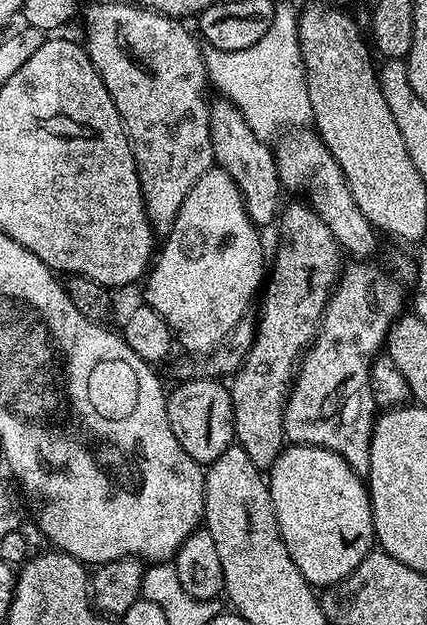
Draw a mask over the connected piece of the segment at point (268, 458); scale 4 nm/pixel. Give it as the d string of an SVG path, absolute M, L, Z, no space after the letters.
M301 203L280 212L281 244L277 256L272 256L271 270L260 296L261 316L255 319L257 336L229 387L236 446L243 448L247 457L262 469L272 467L286 446L283 413L291 380L301 356L317 335L325 306L343 270L343 252L331 229L327 229L312 207Z

